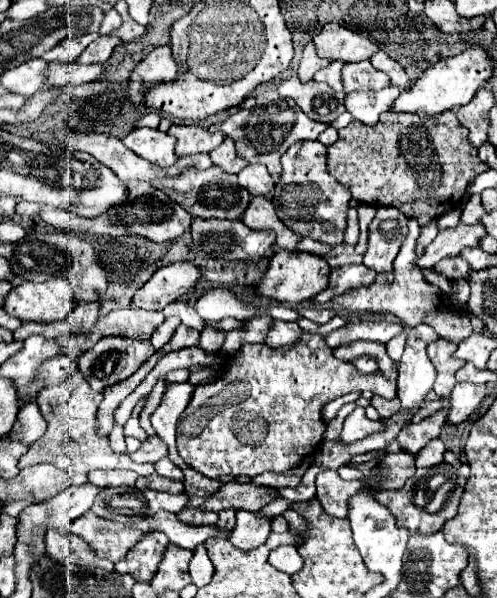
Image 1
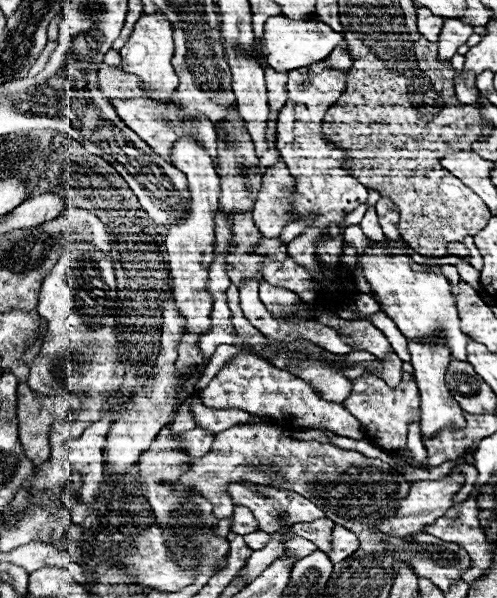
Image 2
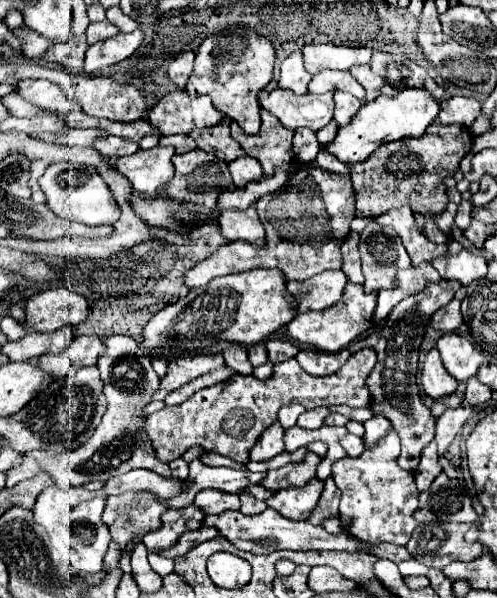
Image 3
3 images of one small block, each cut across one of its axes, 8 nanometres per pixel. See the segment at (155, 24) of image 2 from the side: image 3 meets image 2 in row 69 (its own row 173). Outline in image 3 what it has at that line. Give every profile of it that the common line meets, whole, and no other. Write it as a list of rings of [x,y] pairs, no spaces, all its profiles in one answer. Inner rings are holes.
[[[154,146],[150,150],[138,150],[136,154],[118,158],[116,168],[130,180],[136,192],[154,196],[158,188],[168,184],[174,176],[172,156],[172,146]]]

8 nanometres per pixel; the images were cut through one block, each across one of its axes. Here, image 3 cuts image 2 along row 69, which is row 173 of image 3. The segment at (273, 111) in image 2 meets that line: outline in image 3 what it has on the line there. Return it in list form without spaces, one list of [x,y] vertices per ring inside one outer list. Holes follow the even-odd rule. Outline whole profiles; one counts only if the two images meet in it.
[[[262,112],[262,128],[258,134],[248,136],[238,124],[232,124],[232,138],[246,150],[248,156],[256,158],[262,164],[262,170],[266,176],[272,176],[274,168],[286,168],[292,160],[292,136],[294,132],[288,128],[282,128],[278,120]]]

